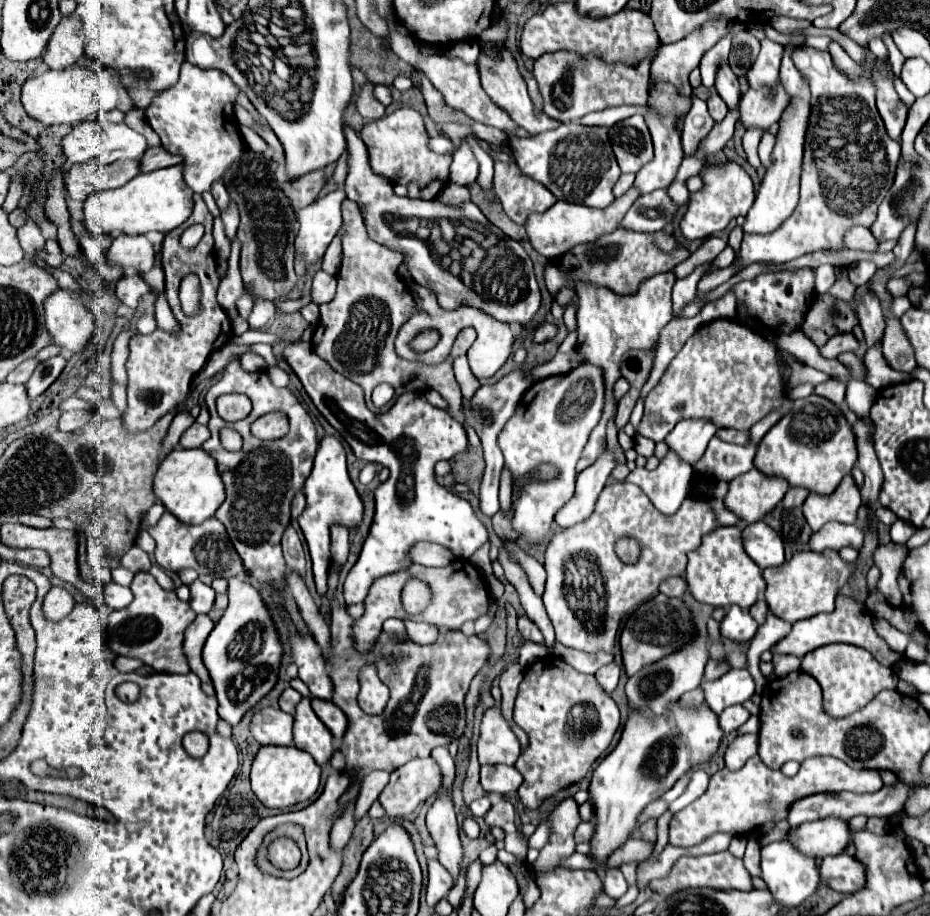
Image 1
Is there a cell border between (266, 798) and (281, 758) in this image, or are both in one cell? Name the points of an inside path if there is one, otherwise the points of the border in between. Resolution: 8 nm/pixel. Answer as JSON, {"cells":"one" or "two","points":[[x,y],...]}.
{"cells":"one","points":[[271,778]]}

